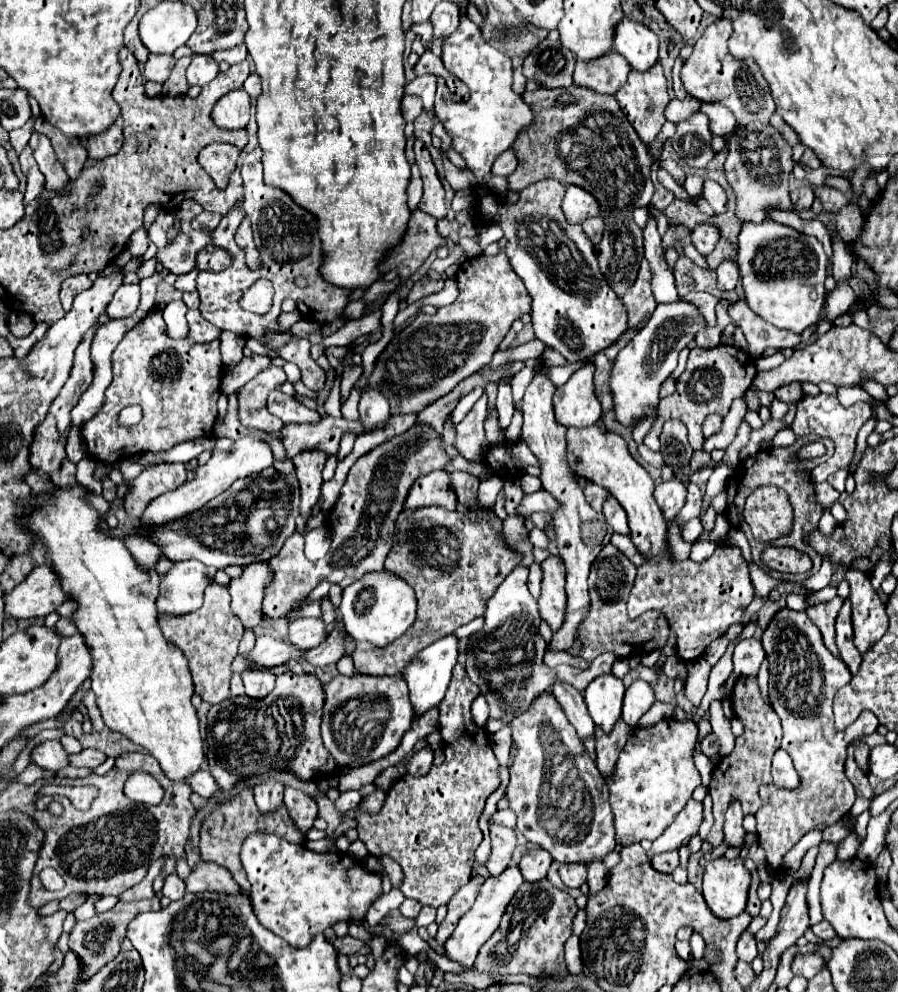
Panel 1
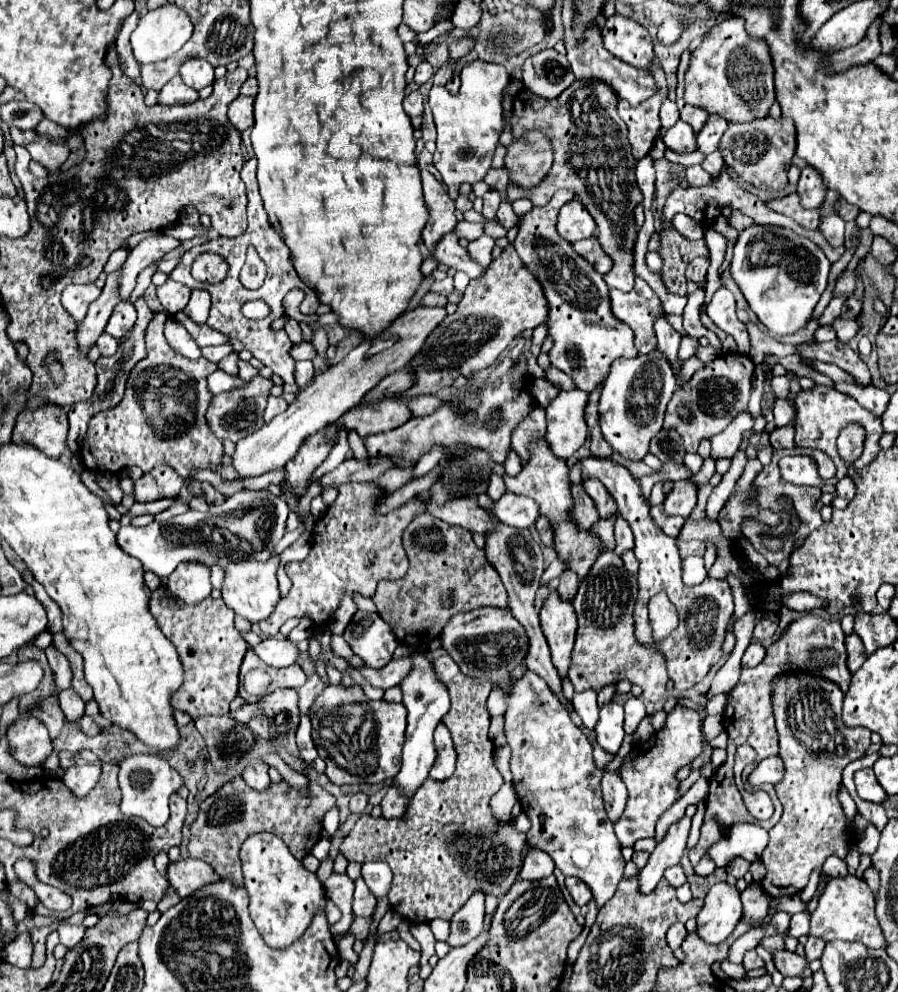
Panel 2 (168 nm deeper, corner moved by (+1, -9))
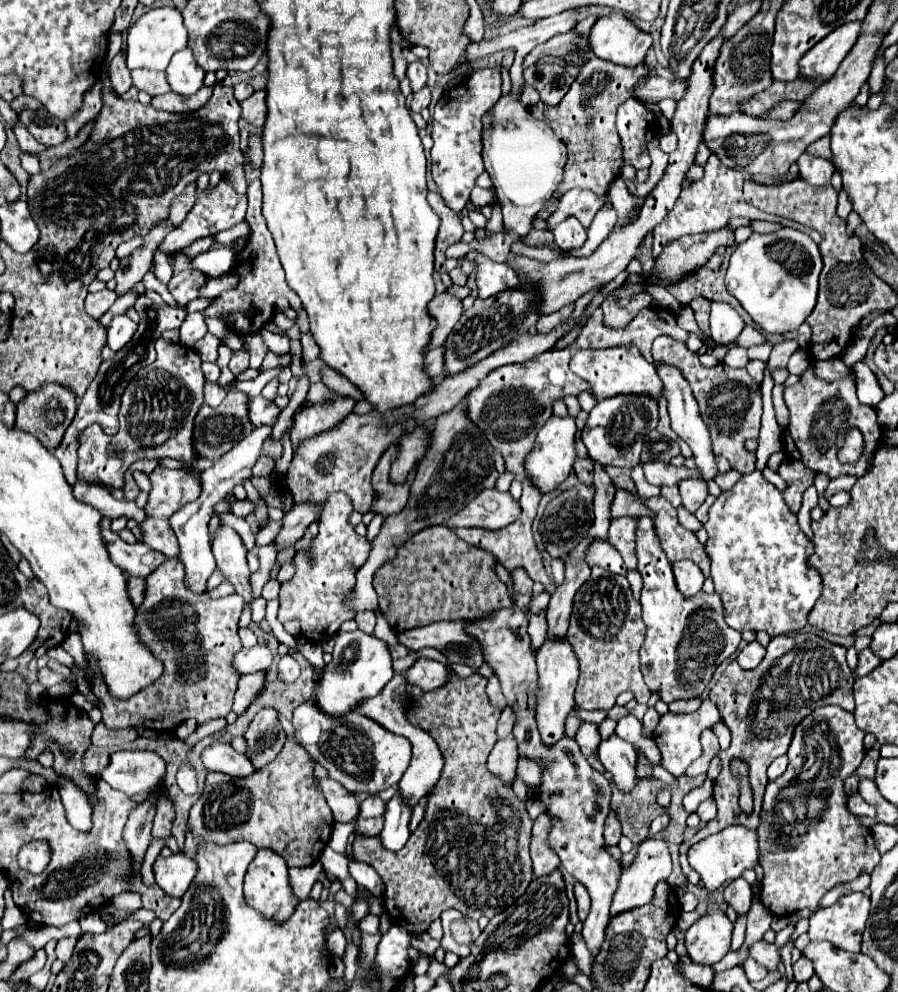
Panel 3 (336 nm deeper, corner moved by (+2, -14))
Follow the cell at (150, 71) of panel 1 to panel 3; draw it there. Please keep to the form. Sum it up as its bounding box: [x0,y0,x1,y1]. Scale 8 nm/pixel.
[133,70,169,96]

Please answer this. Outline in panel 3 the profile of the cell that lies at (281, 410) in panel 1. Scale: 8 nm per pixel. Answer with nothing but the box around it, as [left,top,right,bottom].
[249,396,281,426]

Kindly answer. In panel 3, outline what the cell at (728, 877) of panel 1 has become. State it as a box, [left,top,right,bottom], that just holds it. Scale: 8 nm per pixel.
[685,910,733,964]

